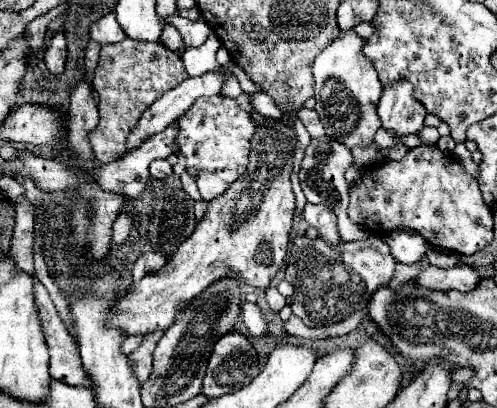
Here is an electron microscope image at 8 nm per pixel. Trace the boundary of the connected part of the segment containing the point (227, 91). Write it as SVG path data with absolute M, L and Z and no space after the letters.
M228 76L220 94L222 94L222 96L226 96L226 98L236 98L236 96L240 96L240 92L244 94L244 90L242 90L242 88L240 88L240 84L236 82L236 78L234 78L234 76Z

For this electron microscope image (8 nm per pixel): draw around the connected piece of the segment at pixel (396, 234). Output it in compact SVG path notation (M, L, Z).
M392 230L386 236L386 242L392 250L392 256L402 264L416 264L424 258L428 250L428 242L410 230Z

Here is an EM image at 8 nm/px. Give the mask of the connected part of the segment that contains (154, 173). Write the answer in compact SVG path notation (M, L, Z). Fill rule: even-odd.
M156 160L150 164L150 176L156 180L166 180L172 174L172 166L166 160Z

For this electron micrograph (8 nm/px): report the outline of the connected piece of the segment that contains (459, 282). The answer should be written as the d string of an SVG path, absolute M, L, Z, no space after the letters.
M426 266L420 270L416 276L416 286L418 288L428 288L428 290L460 290L468 292L478 284L480 276L474 268L470 266L454 266L454 268L438 268L438 266Z

